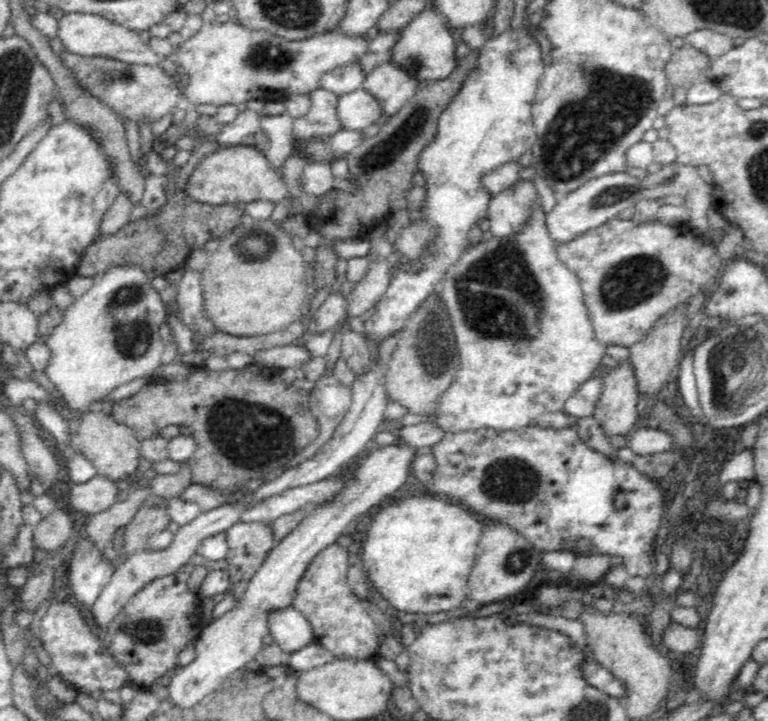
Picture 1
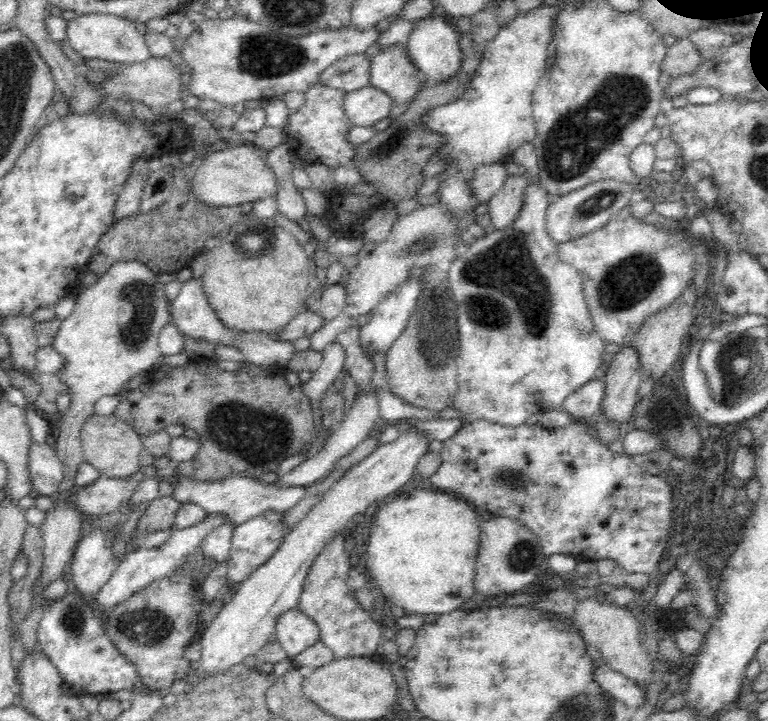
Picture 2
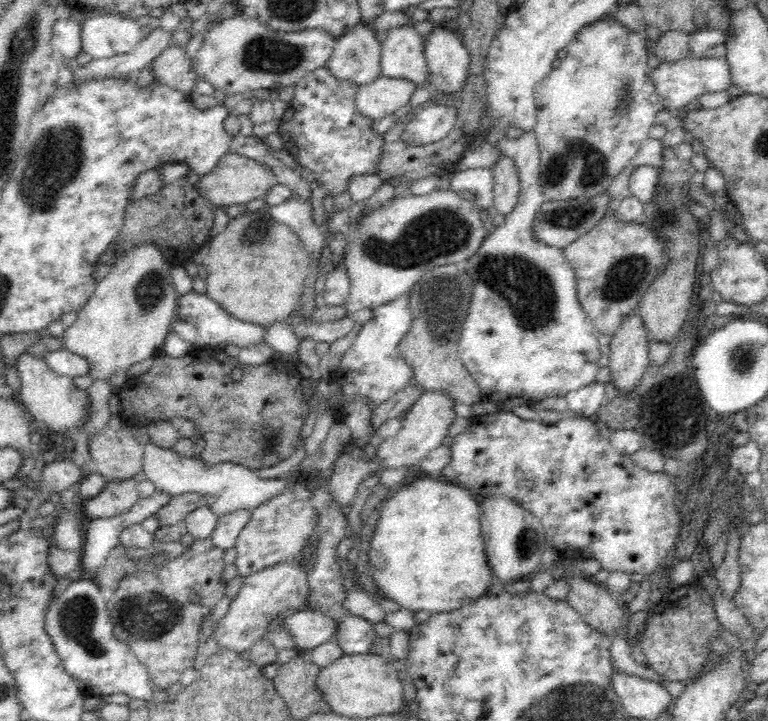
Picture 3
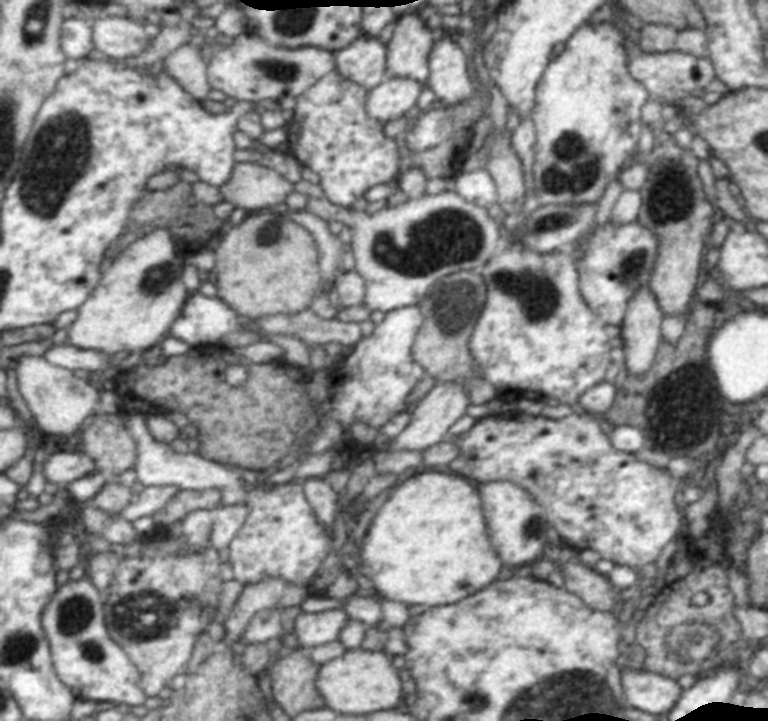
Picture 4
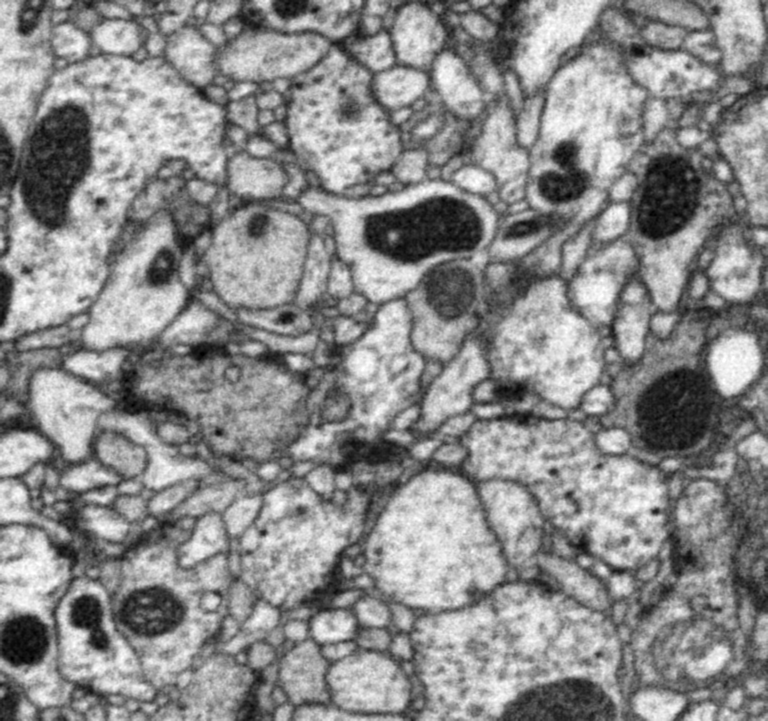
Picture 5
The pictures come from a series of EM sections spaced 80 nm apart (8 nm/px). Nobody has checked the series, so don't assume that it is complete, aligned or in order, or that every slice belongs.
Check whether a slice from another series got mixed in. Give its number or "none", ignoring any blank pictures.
none

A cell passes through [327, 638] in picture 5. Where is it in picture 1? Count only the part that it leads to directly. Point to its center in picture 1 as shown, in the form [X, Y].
[290, 629]

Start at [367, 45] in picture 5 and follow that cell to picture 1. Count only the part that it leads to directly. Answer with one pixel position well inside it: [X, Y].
[342, 80]

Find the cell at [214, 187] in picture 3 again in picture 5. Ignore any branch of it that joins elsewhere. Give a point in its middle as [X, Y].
[248, 178]

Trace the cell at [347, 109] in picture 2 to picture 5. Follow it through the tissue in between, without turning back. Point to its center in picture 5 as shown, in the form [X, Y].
[398, 88]

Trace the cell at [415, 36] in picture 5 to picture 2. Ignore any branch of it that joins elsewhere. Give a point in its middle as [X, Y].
[392, 72]

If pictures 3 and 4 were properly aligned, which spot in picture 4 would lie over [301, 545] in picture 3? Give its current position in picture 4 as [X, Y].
[294, 548]

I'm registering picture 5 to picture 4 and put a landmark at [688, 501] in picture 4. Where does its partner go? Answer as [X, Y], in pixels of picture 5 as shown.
[681, 503]

